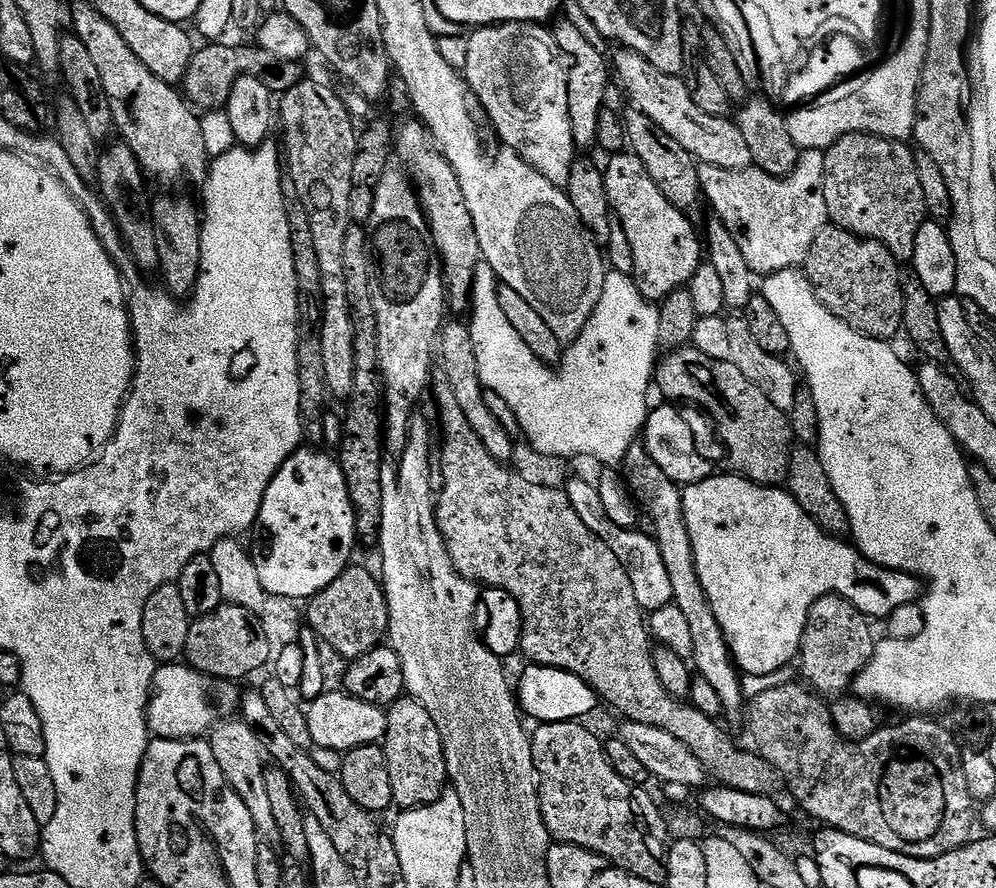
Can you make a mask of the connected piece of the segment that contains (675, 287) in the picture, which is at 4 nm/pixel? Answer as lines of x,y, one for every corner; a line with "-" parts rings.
630,150
615,153
603,169
611,214
626,230
630,250
634,253
634,270
630,273
638,290
648,301
659,302
681,291
702,263
702,236
691,224
689,213
678,210
646,174
646,166

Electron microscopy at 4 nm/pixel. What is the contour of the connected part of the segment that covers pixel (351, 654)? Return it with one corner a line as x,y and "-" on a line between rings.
349,566
344,569
342,574
338,574
338,578
334,578
334,582
330,582
330,586
326,586
321,590
317,596
311,597
306,604
306,624
307,627
313,629
316,634
319,636
319,639
323,641
325,645
329,644
334,651
337,652
340,656
345,656
345,661
351,662
358,659
362,654
366,654
372,648
381,647
382,641
387,637
388,634
388,603
384,597
384,589
382,587
381,581
375,580
366,572
362,566

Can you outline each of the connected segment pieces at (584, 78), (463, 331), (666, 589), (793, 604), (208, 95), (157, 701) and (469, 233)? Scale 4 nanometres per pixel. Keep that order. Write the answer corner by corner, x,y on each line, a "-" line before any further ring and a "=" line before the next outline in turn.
557,19
554,24
554,35
561,53
566,57
568,69
568,105
570,106
570,130
577,149
584,150
597,143
599,114
606,108
604,99
608,96
608,72
610,76
610,64
604,61
604,56
592,45
592,40
576,24
568,20
=
449,319
441,328
438,337
438,360
442,363
442,370
446,378
450,378
450,386
454,390
454,395
458,398
458,403
462,405
462,411
466,414
466,419
470,421
470,426
478,438
482,438
482,446
490,450
494,459
501,462
511,461
512,440
508,437
509,429
498,418
494,418
494,410
486,406
484,384
478,374
478,354
474,354
474,338
471,327
467,323
459,324
458,321
=
572,480
566,484
566,491
574,510
578,510
578,518
618,554
618,562
630,574
630,586
634,586
634,598
638,598
638,606
645,613
651,614
662,610
662,606
672,603
674,590
670,587
670,577
666,570
666,562
662,562
662,550
658,550
655,539
647,531
640,532
636,528
623,528
618,522
612,522
606,514
606,506
602,506
600,489
588,480
=
713,474
702,482
687,485
683,489
684,517
686,518
686,526
690,530
690,542
694,550
694,562
700,575
702,590
706,590
706,598
714,610
714,618
718,618
718,626
722,626
728,648
732,652
732,658
741,673
747,674
749,672
752,676
772,676
779,668
786,667
791,660
793,663
800,651
804,627
808,621
808,611
814,606
814,602
818,598
830,595
841,596
850,601
861,614
869,618
875,618
875,616
886,618
890,614
894,614
894,610
898,610
898,606
914,604
921,599
922,584
917,577
911,576
909,572
895,572
892,568
884,568
880,564
875,564
873,560
864,557
859,548
853,546
847,539
832,536
826,530
822,530
818,526
818,522
814,522
814,518
810,518
810,514
806,514
806,510
802,510
802,506
798,506
798,502
794,502
794,498
783,487
755,484
742,475
731,475
=
208,42
203,45
205,48
197,47
192,53
192,61
182,81
182,92
188,103
197,109
223,109
228,103
234,82
243,76
256,76
273,94
286,93
305,79
305,69
299,60
279,60
259,46
235,48
232,44
224,43
=
165,663
157,667
152,679
152,695
148,698
148,731
153,737
162,740
191,740
200,738
212,728
212,696
208,693
209,677
203,676
195,668
188,667
187,663
=
405,119
405,124
398,128
394,140
394,156
405,164
407,175
415,181
414,187
420,197
420,206
424,217
428,219
428,229
432,232
432,242
440,255
444,270
444,294
449,309
467,313
472,299
474,274
476,267
482,263
478,234
470,218
470,210
464,205
462,186
450,166
450,162
440,151
432,138
432,133
419,119

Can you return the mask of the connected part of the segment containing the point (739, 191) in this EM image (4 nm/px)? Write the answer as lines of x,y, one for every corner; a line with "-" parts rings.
812,146
809,152
800,152
800,160
794,166
791,176
771,176
758,167
742,170
726,170
718,166
700,164
700,186
705,201
712,203
715,217
723,220
731,230
742,250
746,265
754,274
761,272
761,277
767,278
773,272
784,272
787,268
799,269
805,263
818,232
829,223
828,207
824,197
824,179
826,178
826,162
824,152
819,147

